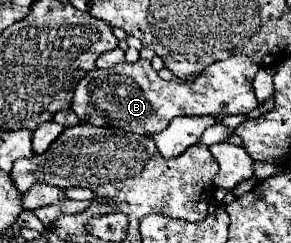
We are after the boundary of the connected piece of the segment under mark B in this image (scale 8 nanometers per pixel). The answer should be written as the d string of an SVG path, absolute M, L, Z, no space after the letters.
M227 57L209 65L193 83L165 81L157 75L151 61L137 59L135 63L117 63L111 69L89 71L75 87L71 111L81 123L95 127L117 127L121 131L153 135L163 131L173 117L221 117L221 115L247 115L259 107L253 95L253 77L259 65L247 57Z

